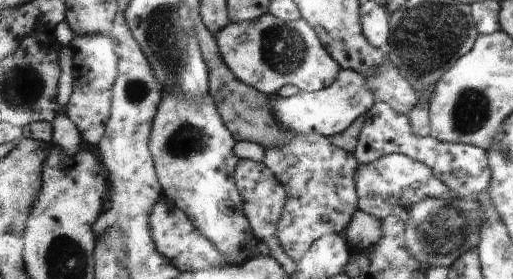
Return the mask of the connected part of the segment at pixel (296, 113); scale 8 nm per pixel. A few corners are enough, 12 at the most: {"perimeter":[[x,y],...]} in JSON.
{"perimeter":[[362,74],[317,92],[268,96],[289,133],[346,132],[374,108]]}

